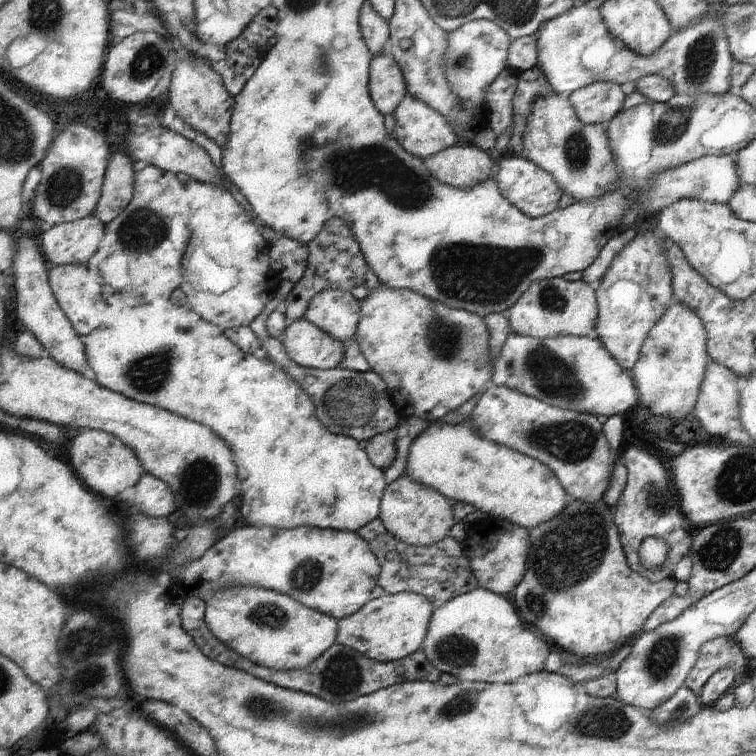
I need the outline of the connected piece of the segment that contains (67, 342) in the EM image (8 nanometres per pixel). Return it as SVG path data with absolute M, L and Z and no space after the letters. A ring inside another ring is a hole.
M16 231L16 239L18 238L22 238L24 245L21 246L17 242L16 254L14 254L13 290L16 292L14 318L18 316L16 319L20 319L58 364L74 372L80 372L84 366L88 366L81 335L74 332L71 322L66 318L50 288L49 272L46 270L46 260L43 258L41 249L32 238L26 238L24 234Z

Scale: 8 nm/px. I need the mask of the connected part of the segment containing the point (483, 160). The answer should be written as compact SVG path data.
M451 146L423 160L429 173L442 184L456 188L474 188L494 175L494 160L474 146Z

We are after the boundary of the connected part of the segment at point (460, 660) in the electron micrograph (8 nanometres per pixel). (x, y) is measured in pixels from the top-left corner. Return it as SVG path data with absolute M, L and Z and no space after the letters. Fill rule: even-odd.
M480 587L435 605L422 642L422 652L441 673L484 683L506 684L544 670L544 661L553 649L549 641L523 625L511 598Z

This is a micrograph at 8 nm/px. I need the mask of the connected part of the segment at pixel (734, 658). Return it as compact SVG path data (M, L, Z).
M734 638L712 639L700 646L696 664L686 677L684 686L698 694L714 672L722 668L732 668L736 673L740 673L747 661L748 658Z

